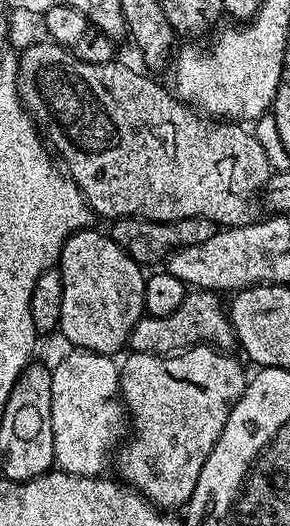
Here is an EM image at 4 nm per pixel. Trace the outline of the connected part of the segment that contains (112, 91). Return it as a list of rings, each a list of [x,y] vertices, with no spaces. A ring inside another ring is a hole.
[[[48,39],[41,44],[25,48],[19,53],[16,66],[16,89],[24,108],[32,115],[32,121],[39,128],[45,145],[54,153],[55,159],[62,165],[63,171],[82,190],[86,202],[97,217],[108,216],[109,221],[119,220],[122,216],[139,216],[142,220],[206,218],[224,228],[241,228],[247,224],[255,224],[262,212],[264,183],[273,173],[255,131],[248,129],[247,132],[244,129],[247,127],[240,122],[217,122],[215,119],[201,114],[197,109],[178,99],[167,87],[164,89],[158,81],[151,80],[150,77],[143,76],[143,74],[148,74],[140,72],[135,72],[128,64],[119,64],[115,59],[105,64],[82,62],[77,56],[73,56],[65,45],[54,44]]]

